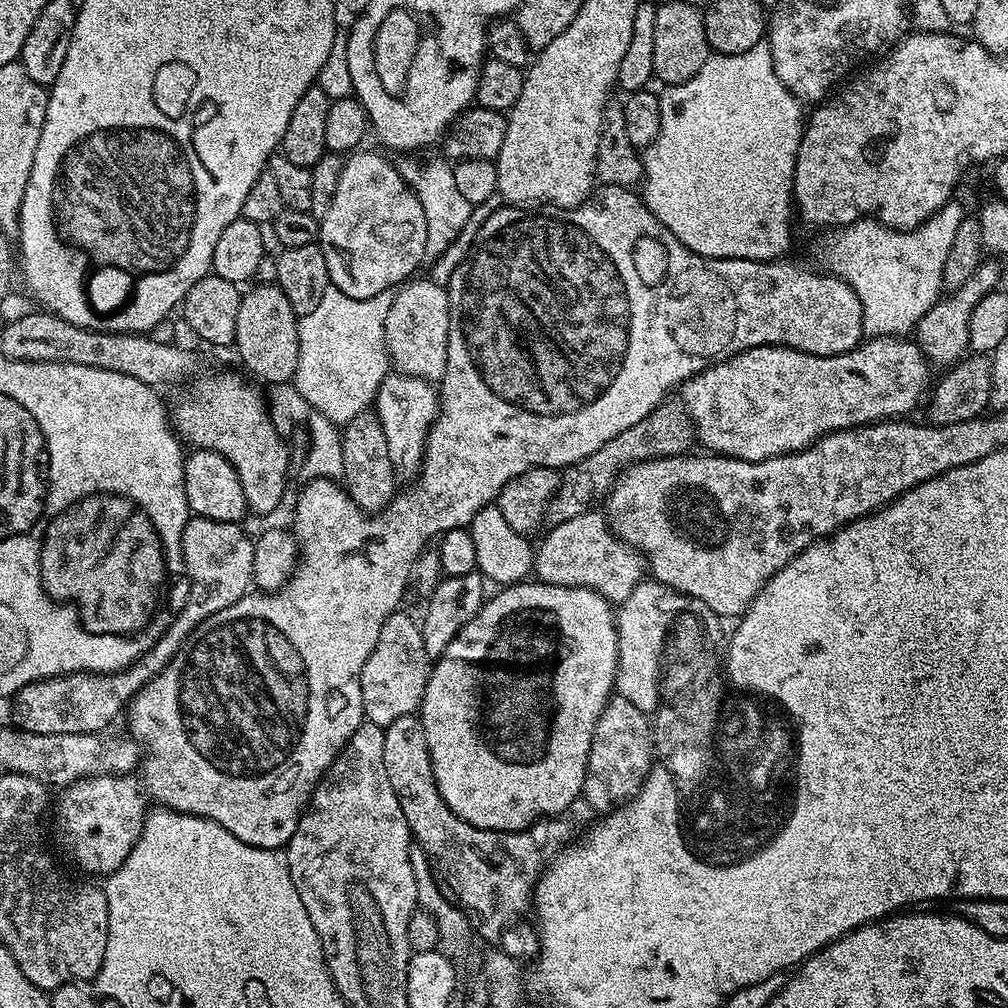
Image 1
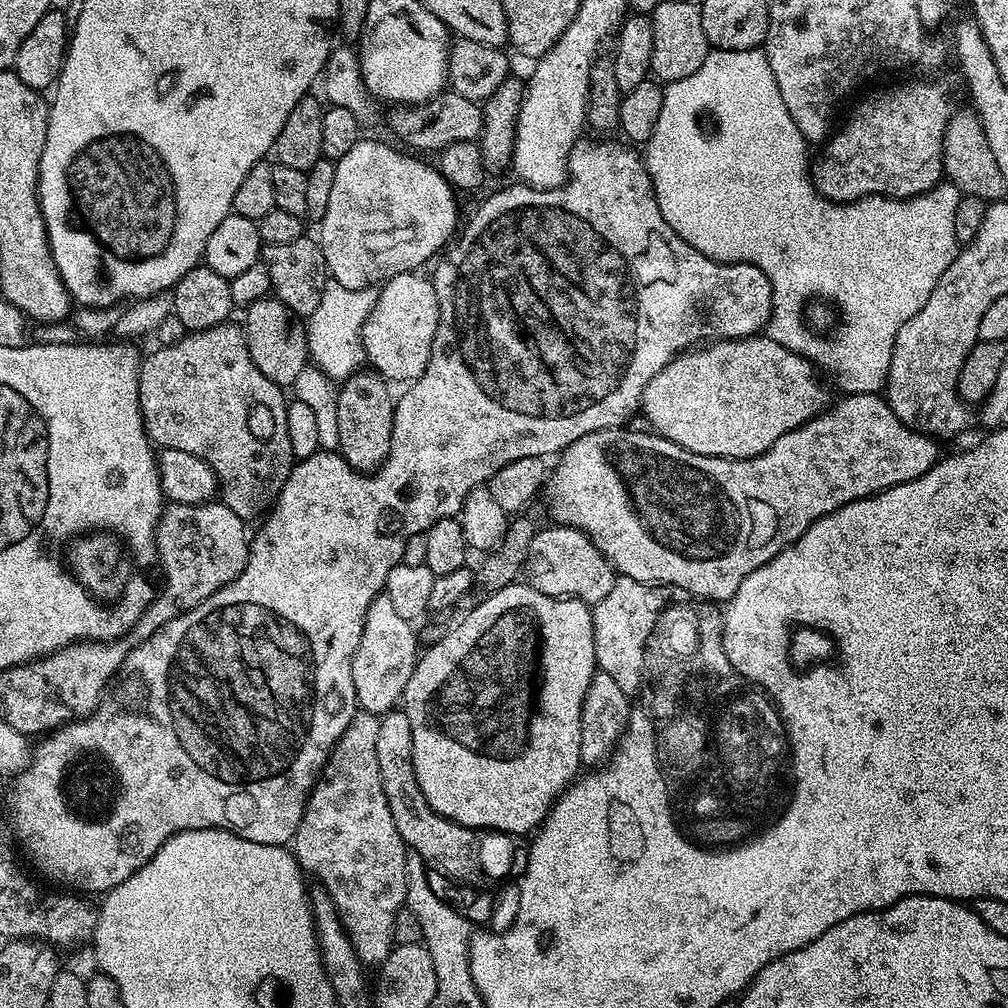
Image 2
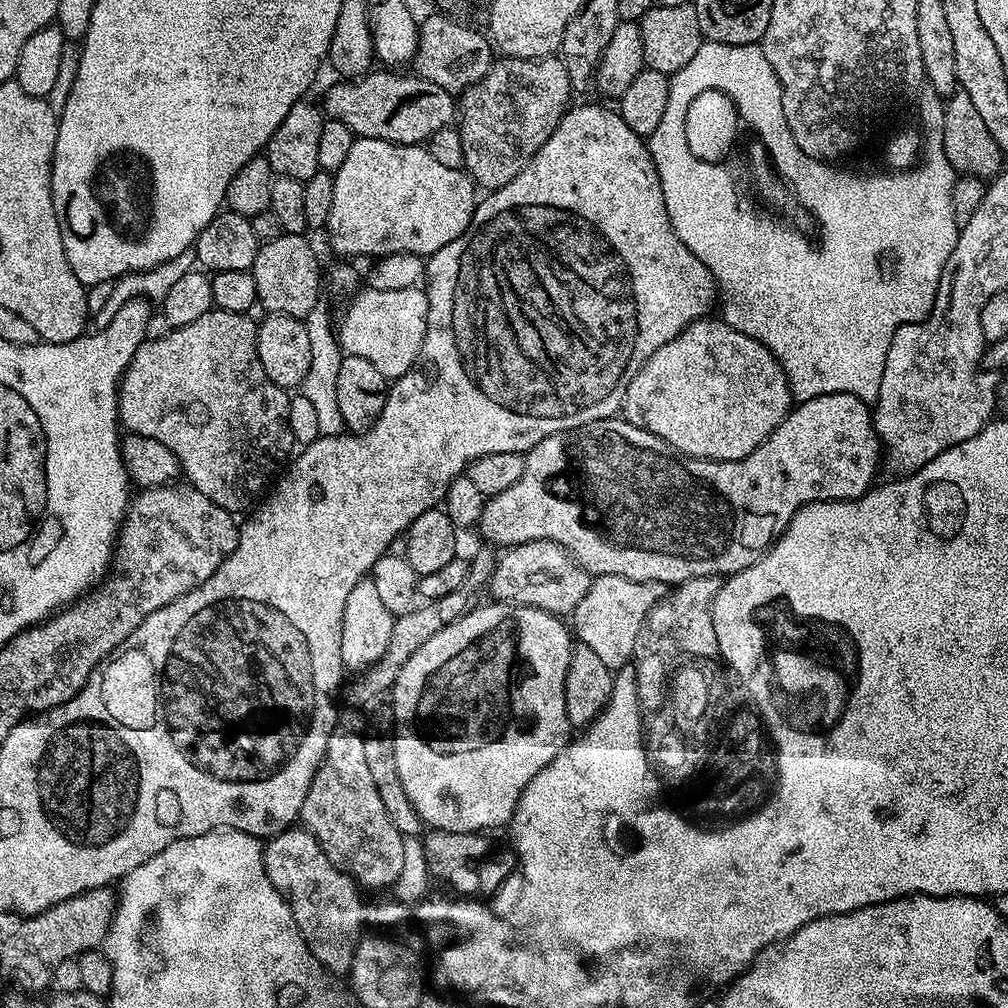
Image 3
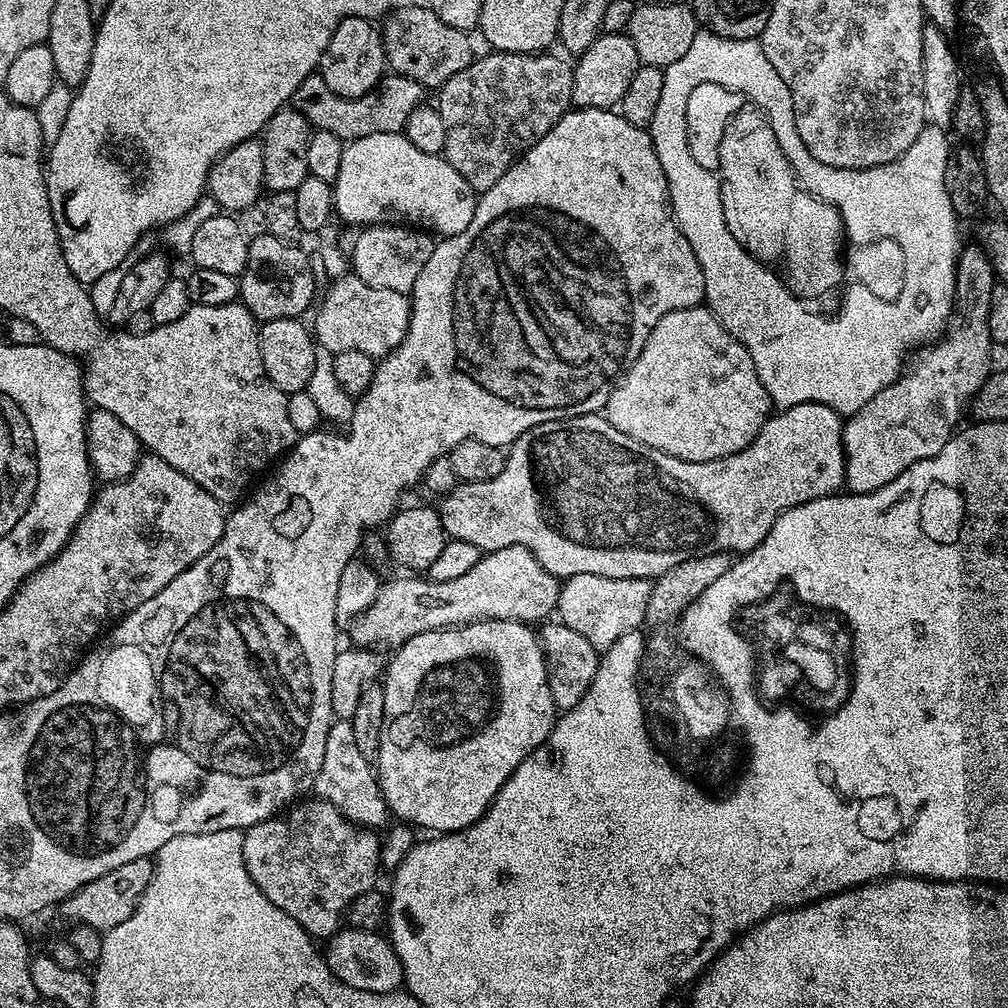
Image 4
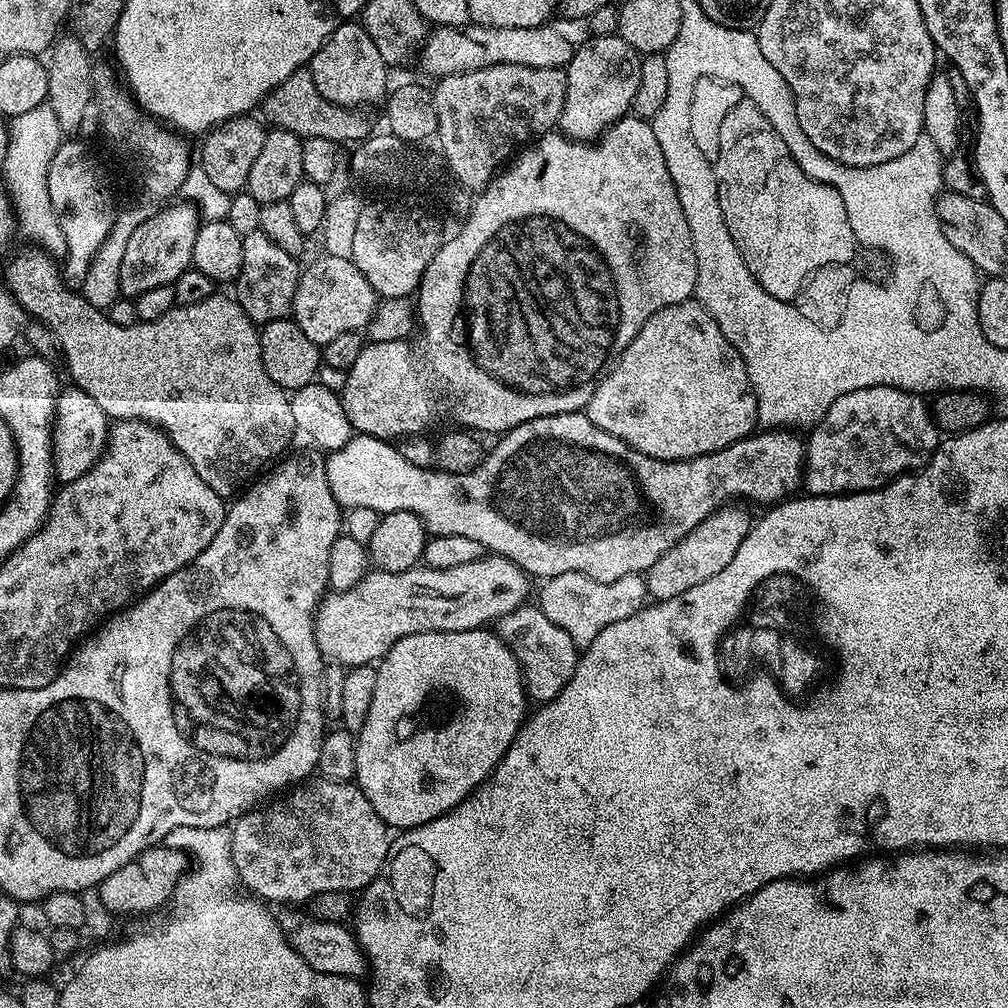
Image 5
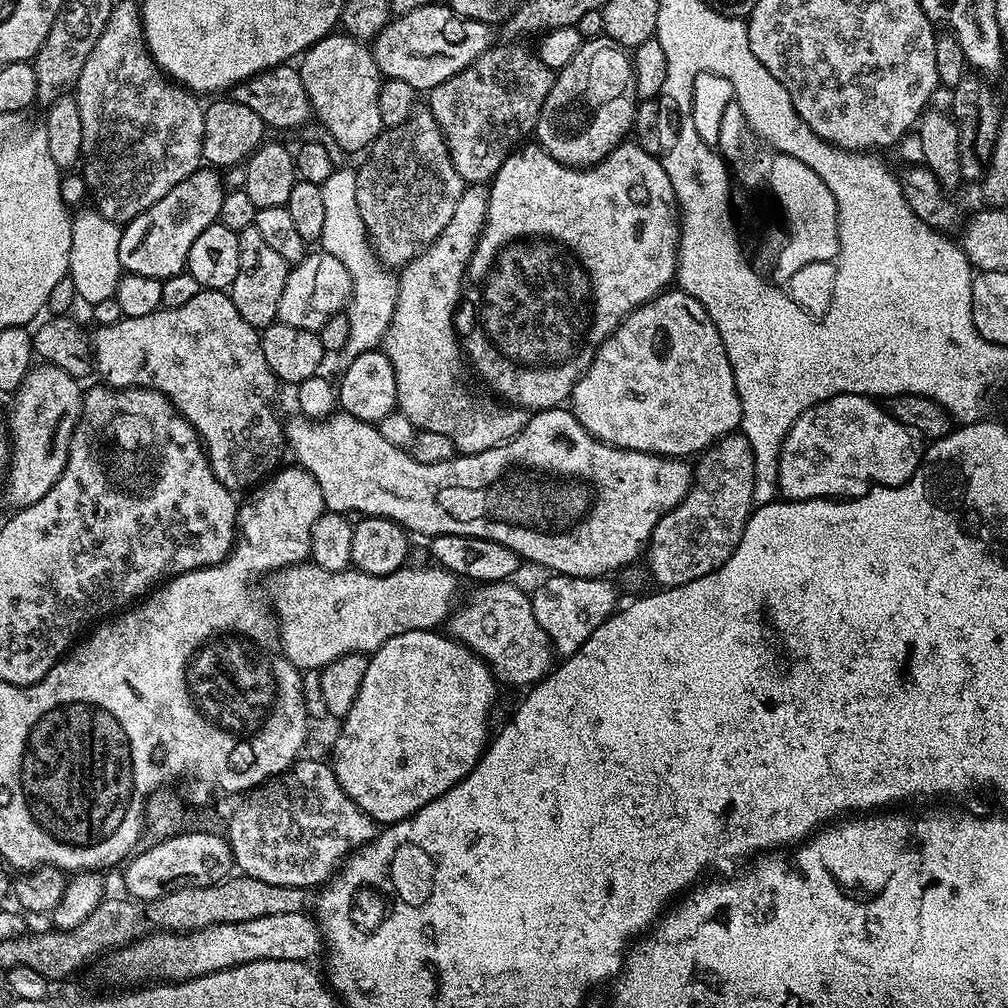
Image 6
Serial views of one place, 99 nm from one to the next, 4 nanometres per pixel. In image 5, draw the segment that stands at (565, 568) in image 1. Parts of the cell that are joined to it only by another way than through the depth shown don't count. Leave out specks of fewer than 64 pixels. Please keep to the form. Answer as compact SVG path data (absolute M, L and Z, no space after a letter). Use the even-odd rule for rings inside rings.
M485 554L482 558L478 558L478 562L466 562L466 566L450 566L450 570L417 566L405 572L369 571L352 589L346 589L344 592L332 590L321 599L320 606L316 609L316 641L320 647L320 655L331 661L333 665L341 665L345 669L356 668L360 664L375 665L384 659L385 654L394 646L394 642L398 642L410 634L422 634L423 632L465 632L471 628L482 628L491 625L491 620L492 623L499 622L503 616L518 610L526 603L529 599L528 583L530 583L528 573L523 572L518 565L510 562L506 557L495 554Z

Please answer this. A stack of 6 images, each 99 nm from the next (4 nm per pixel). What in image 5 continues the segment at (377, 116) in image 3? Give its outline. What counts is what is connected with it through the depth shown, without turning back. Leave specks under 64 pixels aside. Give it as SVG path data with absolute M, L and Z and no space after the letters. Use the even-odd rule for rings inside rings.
M307 67L299 68L297 72L290 74L290 78L282 82L282 86L278 86L264 99L263 112L265 116L263 119L272 128L290 130L301 138L330 138L330 142L334 142L337 146L363 142L374 132L372 120L367 116L364 108L338 106L322 98L318 86L314 86L314 78Z

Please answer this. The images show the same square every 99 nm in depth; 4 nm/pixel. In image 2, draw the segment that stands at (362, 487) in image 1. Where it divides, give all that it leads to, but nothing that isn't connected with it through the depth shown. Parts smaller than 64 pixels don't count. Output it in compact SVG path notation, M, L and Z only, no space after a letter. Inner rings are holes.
M361 370L355 376L343 381L339 385L336 393L338 412L338 449L344 461L356 472L371 474L384 463L390 450L390 434L392 433L392 423L394 422L394 392L390 389L389 381L385 380L379 372L375 370Z

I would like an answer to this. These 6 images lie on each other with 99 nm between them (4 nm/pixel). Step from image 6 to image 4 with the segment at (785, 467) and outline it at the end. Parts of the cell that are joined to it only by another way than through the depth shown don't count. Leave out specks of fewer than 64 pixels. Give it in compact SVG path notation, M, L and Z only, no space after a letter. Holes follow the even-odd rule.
M965 247L961 251L960 258L956 263L956 302L952 309L952 316L946 321L946 327L943 336L939 340L919 349L915 353L914 359L911 361L910 367L896 379L893 384L886 386L878 394L874 394L874 398L870 398L870 402L866 402L866 406L859 408L857 412L844 420L844 455L846 457L846 488L849 493L857 492L873 492L882 486L886 486L890 482L894 482L898 478L898 474L902 474L910 466L914 466L914 462L922 462L930 459L934 454L938 454L938 450L942 450L942 446L946 446L946 442L957 431L958 425L961 423L960 415L965 415L966 405L975 398L978 390L987 382L990 373L993 371L992 365L992 348L994 349L994 341L990 334L990 298L992 291L998 287L998 277L992 267L991 260L988 259L987 252L983 247L976 248Z

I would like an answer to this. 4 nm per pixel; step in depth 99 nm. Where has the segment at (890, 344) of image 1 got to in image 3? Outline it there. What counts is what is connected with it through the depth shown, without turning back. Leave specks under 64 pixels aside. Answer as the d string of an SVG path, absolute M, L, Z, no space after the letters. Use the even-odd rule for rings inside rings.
M712 319L695 320L693 324L681 330L673 340L663 344L644 363L642 370L638 370L638 374L634 374L634 378L626 390L622 416L623 419L629 420L634 426L638 426L642 430L646 430L650 434L662 438L662 442L669 444L681 456L693 456L699 460L741 460L742 458L746 458L746 454L758 450L758 446L762 446L762 442L766 442L768 435L788 417L788 413L794 407L794 397L788 385L788 375L785 374L784 367L776 361L775 354L764 343L760 340L750 338L738 330L734 330L730 325L724 323L723 319Z

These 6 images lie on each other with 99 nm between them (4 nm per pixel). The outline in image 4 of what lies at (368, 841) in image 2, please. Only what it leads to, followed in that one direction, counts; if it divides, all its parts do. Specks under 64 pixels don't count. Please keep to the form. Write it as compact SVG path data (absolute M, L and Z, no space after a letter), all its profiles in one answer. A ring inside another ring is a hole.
M333 719L330 734L326 734L322 770L318 770L314 792L319 799L334 805L345 820L362 829L379 830L378 828L383 829L389 823L388 804L376 782L373 761L364 756L362 750L358 750L358 741L354 739L354 726L351 720Z

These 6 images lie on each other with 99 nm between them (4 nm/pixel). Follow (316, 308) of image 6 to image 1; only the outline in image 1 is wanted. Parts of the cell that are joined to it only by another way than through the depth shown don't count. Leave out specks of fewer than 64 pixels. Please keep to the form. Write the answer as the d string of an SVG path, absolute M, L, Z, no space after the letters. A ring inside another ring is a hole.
M415 280L405 283L393 295L390 314L386 316L384 341L388 347L391 363L399 371L406 373L407 376L438 382L444 377L446 370L446 350L450 338L448 290L443 283Z

